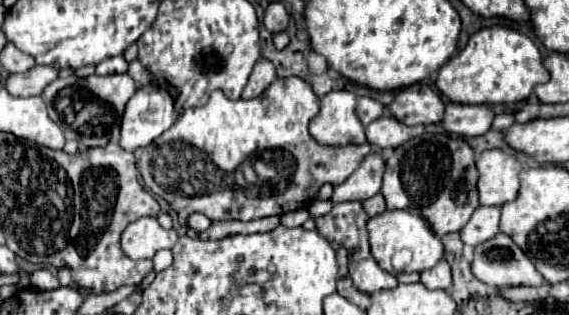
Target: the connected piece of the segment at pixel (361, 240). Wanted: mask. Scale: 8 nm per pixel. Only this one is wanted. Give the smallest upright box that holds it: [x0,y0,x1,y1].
[314,202,398,294]

